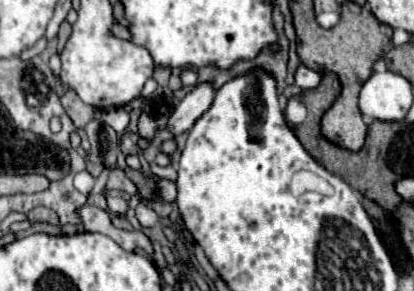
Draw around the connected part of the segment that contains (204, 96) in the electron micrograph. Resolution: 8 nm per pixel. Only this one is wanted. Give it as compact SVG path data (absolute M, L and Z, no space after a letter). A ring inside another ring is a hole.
M197 83L175 107L169 119L169 131L173 135L189 131L193 123L211 107L213 97L215 97L215 87L211 83Z

